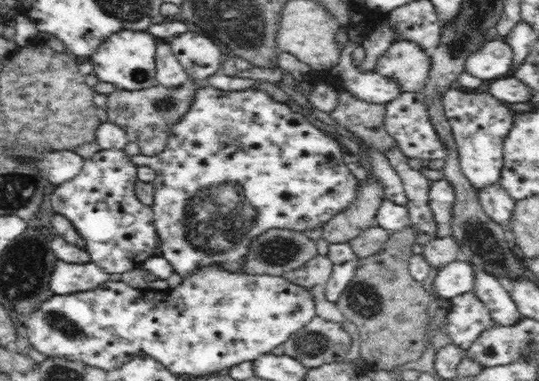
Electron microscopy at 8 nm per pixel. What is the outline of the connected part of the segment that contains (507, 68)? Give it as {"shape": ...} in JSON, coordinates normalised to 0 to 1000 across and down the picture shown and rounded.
{"shape":[[[918,100],[866,155],[865,186],[909,213],[952,199],[954,142],[952,123],[941,108]]]}

